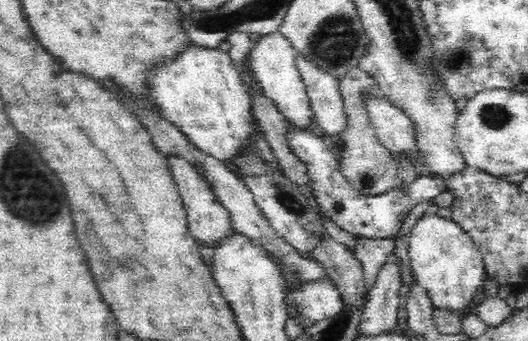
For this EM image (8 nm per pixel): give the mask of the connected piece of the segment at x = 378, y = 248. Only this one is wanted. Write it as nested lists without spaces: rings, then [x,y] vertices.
[[[396,238],[358,239],[354,257],[361,263],[367,292],[375,286],[381,269],[391,261]]]

